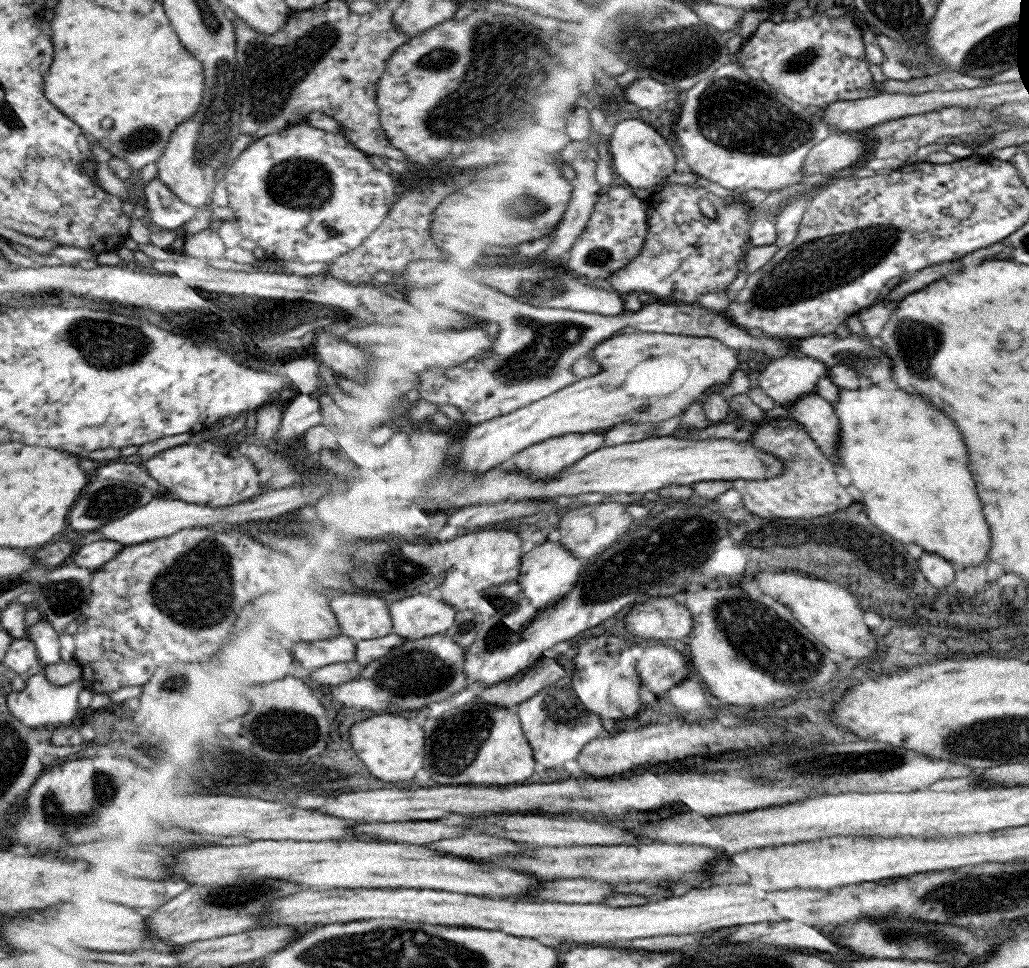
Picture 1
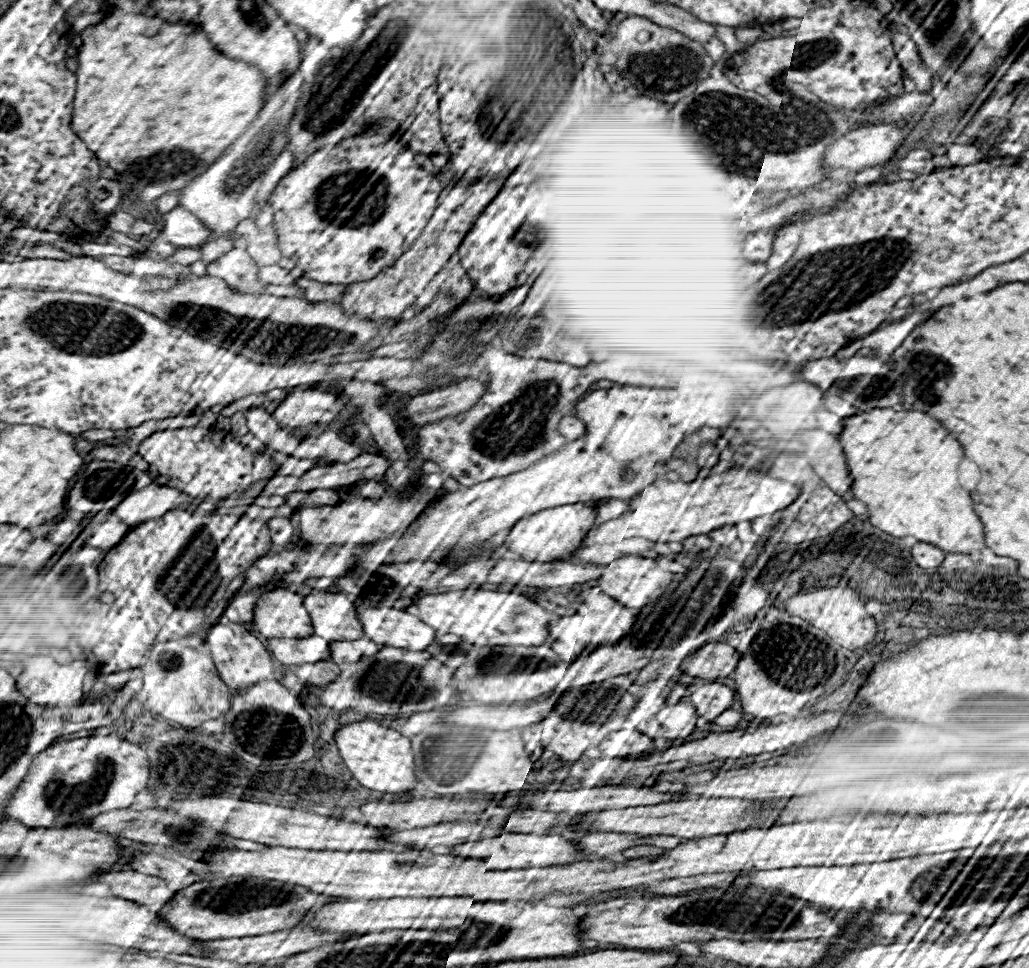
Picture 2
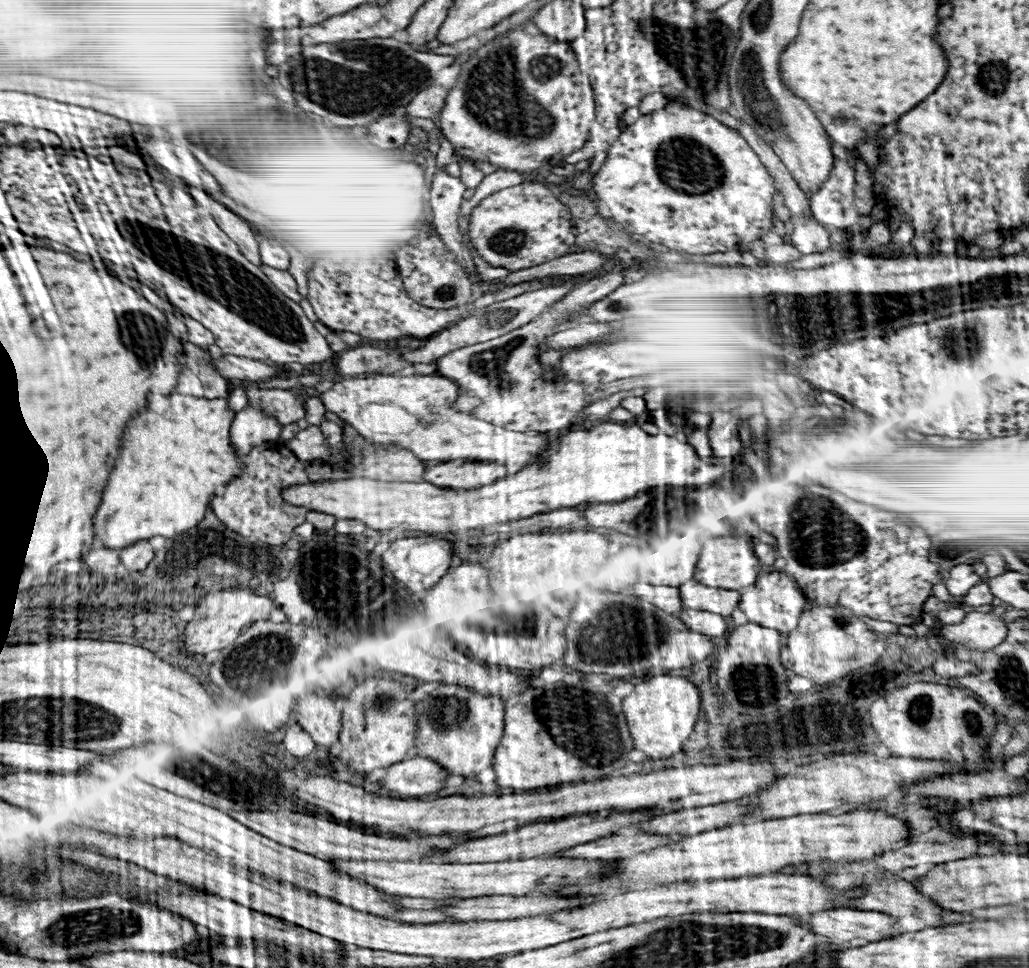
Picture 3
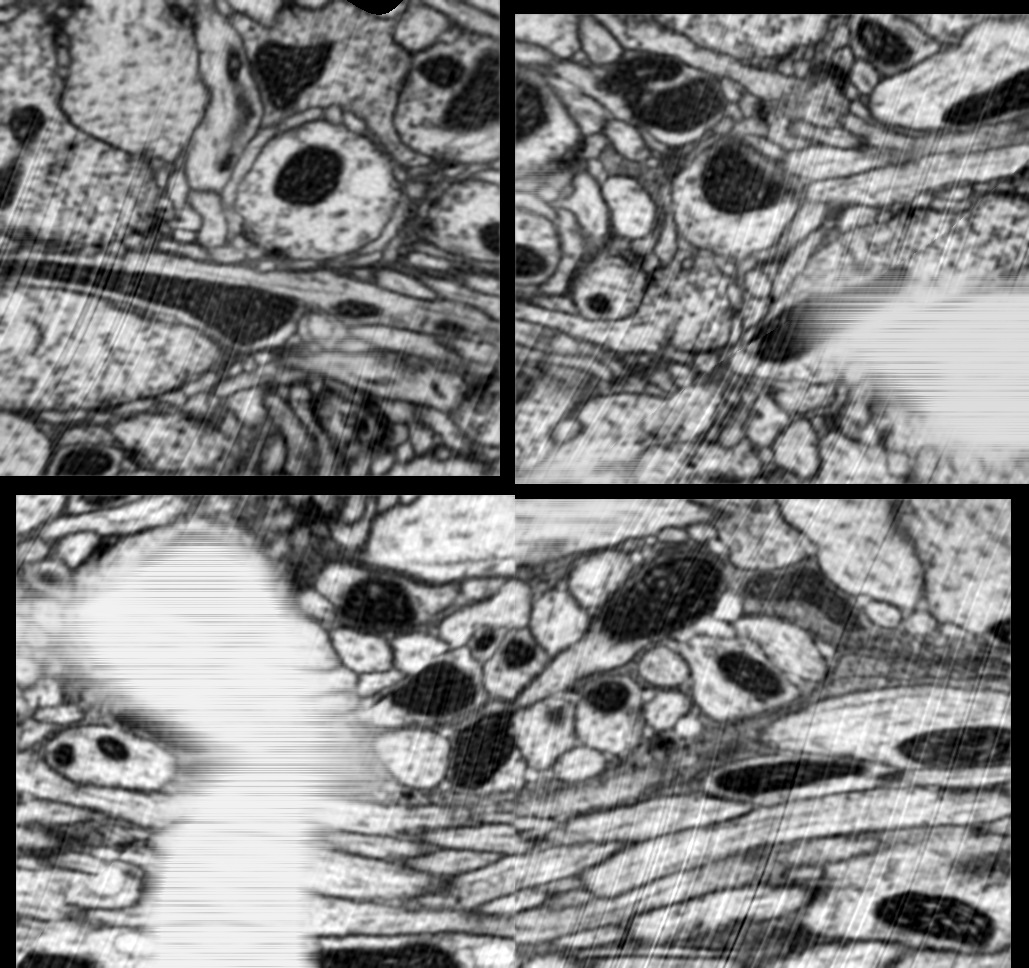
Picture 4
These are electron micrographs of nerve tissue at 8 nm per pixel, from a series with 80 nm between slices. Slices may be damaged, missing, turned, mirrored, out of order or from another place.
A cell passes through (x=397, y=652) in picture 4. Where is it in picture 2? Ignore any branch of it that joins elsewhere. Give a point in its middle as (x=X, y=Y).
(x=396, y=629)

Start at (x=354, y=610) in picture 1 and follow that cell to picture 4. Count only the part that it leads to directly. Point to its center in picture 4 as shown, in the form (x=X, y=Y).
(x=358, y=653)

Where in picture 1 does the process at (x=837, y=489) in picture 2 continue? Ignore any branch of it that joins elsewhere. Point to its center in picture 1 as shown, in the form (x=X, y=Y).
(x=816, y=414)

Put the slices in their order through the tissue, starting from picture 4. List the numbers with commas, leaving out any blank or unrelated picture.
4, 3, 1, 2

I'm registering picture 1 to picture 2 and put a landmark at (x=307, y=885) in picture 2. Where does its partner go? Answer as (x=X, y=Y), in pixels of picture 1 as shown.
(x=309, y=875)

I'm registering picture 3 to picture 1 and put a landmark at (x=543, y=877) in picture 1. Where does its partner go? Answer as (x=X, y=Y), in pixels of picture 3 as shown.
(x=501, y=892)

